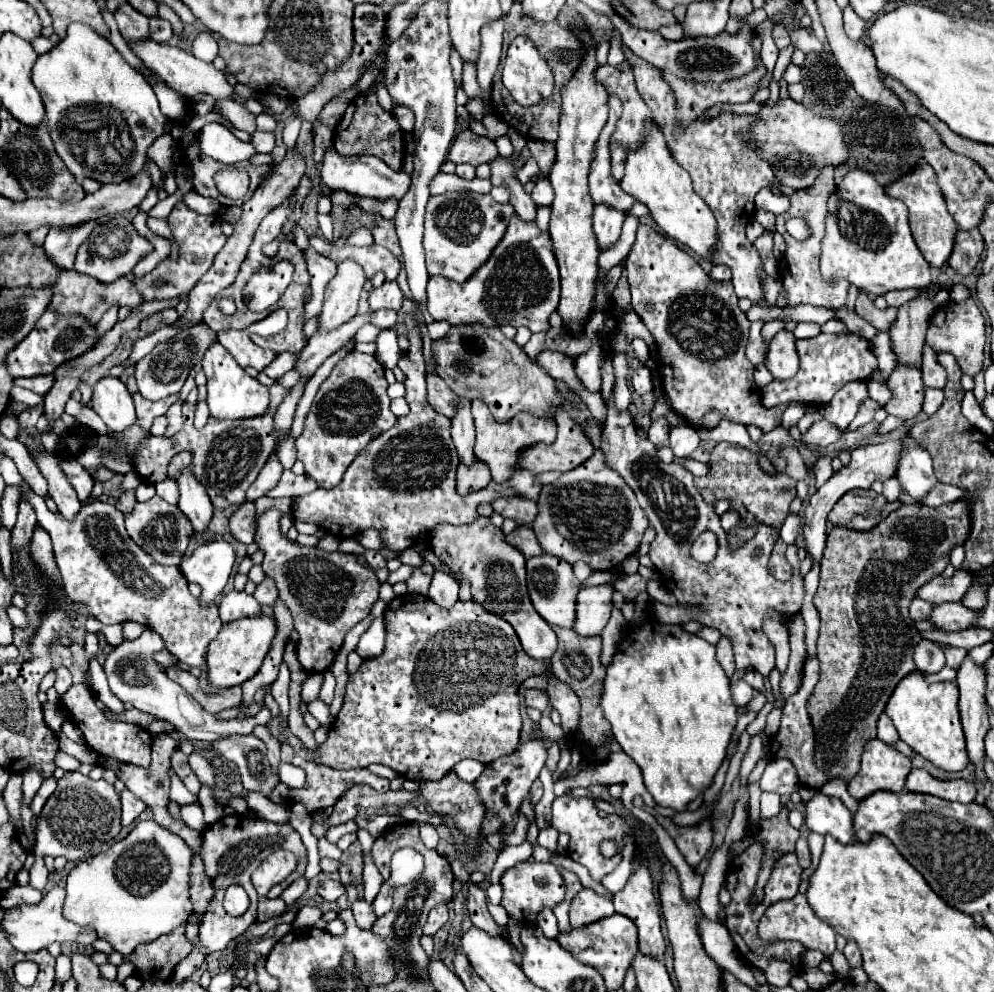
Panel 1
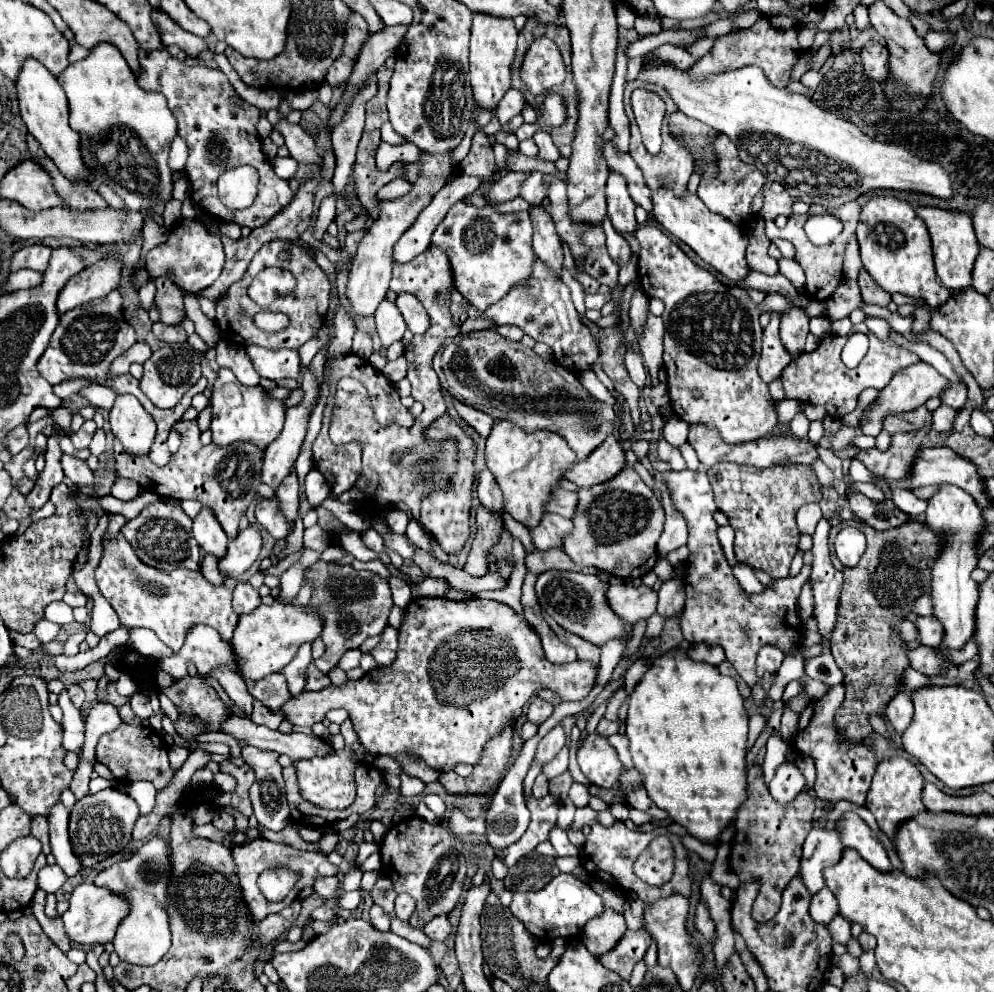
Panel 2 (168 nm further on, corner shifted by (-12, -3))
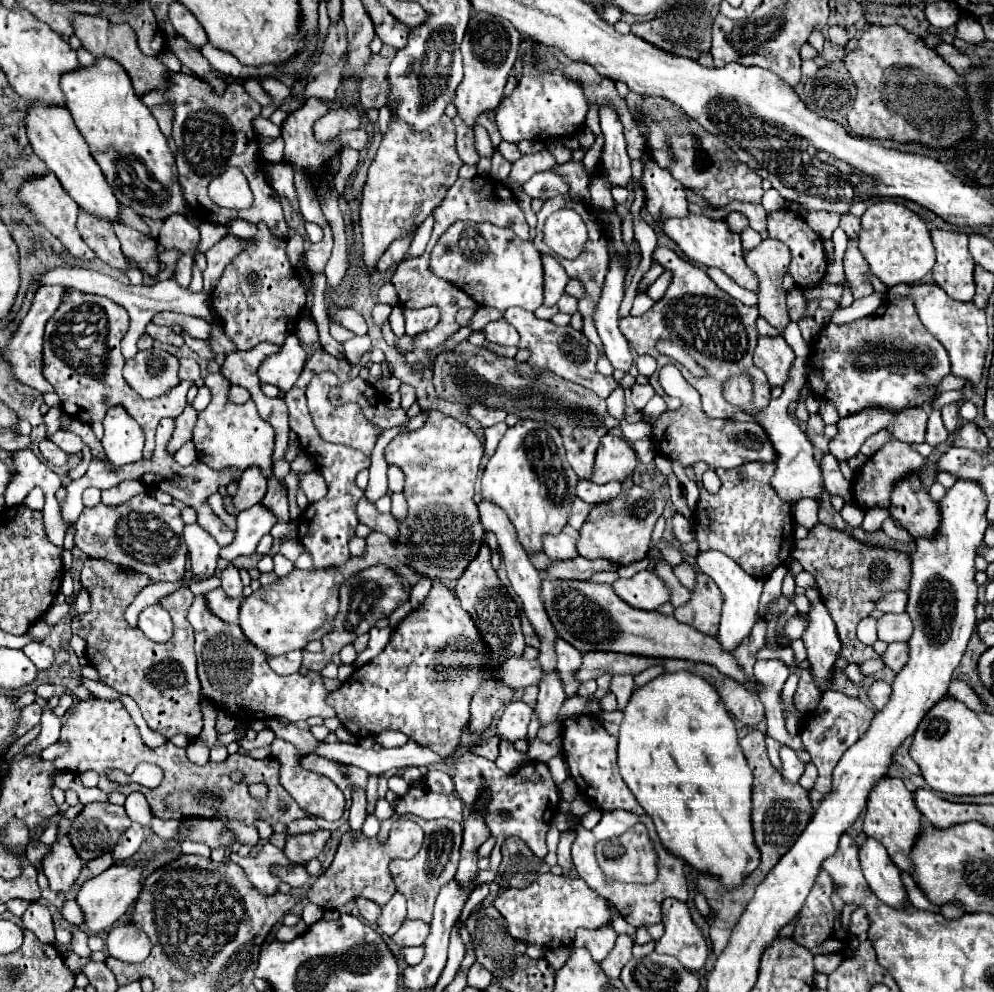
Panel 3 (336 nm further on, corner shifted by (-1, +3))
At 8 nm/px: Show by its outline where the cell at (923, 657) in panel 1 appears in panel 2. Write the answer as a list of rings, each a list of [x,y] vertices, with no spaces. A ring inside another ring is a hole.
[[[919,646],[919,648],[909,650],[907,658],[909,658],[909,666],[913,670],[927,674],[927,676],[939,672],[939,668],[943,666],[943,662],[939,662],[939,656],[935,656],[935,650],[927,648],[927,646]]]

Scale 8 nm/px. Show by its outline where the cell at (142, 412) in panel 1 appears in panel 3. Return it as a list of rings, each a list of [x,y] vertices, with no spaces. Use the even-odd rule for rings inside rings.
[[[70,290],[64,296],[60,308],[46,324],[42,370],[44,378],[56,388],[64,412],[86,424],[102,420],[110,406],[122,404],[146,434],[144,458],[148,460],[154,454],[154,436],[158,422],[164,416],[176,418],[182,414],[184,406],[188,404],[186,392],[194,384],[190,380],[182,380],[164,398],[156,400],[140,398],[122,378],[124,358],[120,354],[120,340],[128,332],[128,324],[130,324],[128,312],[110,298]]]

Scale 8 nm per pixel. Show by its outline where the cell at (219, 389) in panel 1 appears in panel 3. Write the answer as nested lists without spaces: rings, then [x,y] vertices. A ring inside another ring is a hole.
[[[210,372],[204,378],[204,386],[212,392],[212,402],[208,404],[206,410],[198,414],[198,422],[194,428],[194,444],[198,450],[198,458],[206,462],[214,470],[222,468],[236,468],[238,476],[248,468],[248,466],[260,466],[264,470],[264,476],[272,476],[272,446],[274,446],[274,430],[270,422],[262,420],[256,404],[246,402],[246,404],[234,404],[228,400],[230,392],[230,380],[224,378],[220,372]]]

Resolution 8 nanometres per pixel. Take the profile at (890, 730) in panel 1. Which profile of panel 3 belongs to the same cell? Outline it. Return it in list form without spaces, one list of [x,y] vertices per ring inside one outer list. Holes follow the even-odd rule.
[[[878,680],[878,682],[874,682],[874,684],[870,686],[868,696],[870,696],[872,704],[874,704],[878,710],[882,710],[882,708],[886,706],[886,702],[890,700],[890,696],[892,696],[892,686]]]

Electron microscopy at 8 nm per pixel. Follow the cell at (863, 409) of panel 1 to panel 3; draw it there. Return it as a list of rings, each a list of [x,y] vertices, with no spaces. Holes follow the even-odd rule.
[[[914,406],[914,408],[902,410],[894,418],[894,424],[890,426],[890,430],[900,442],[924,442],[926,420],[928,420],[928,412],[920,406]]]

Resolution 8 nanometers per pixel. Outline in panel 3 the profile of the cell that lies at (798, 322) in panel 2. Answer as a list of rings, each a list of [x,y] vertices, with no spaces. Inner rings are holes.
[[[766,238],[766,240],[762,240],[760,246],[756,246],[750,252],[746,252],[744,258],[746,258],[746,264],[750,266],[750,270],[758,276],[758,292],[756,294],[758,294],[760,316],[764,316],[768,320],[768,324],[774,326],[782,334],[784,328],[792,322],[790,316],[788,316],[786,294],[784,294],[784,288],[782,288],[782,278],[788,272],[788,264],[790,264],[790,250],[782,242]]]

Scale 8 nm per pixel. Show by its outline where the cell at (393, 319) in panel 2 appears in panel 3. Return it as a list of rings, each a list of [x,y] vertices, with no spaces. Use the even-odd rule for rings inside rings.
[[[376,304],[374,310],[372,310],[372,320],[374,320],[374,324],[376,324],[378,328],[382,328],[382,324],[388,322],[390,312],[392,312],[392,306],[388,306],[388,304]]]

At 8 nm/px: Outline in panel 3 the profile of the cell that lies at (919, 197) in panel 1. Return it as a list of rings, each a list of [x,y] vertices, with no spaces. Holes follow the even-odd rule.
[[[932,230],[936,264],[932,276],[936,284],[954,300],[966,302],[974,296],[974,258],[968,252],[968,236],[952,230]]]

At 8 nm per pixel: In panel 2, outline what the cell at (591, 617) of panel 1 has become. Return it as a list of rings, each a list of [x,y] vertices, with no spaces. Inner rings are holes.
[[[631,584],[609,586],[607,598],[609,598],[613,612],[633,624],[653,616],[655,608],[657,608],[657,592],[645,584],[641,584],[641,586],[631,586]]]

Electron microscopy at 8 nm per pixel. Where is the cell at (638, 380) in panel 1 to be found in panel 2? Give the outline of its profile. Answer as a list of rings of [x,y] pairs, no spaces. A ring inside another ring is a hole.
[[[631,348],[625,352],[625,368],[631,376],[631,380],[643,388],[645,386],[645,378],[647,378],[647,372],[645,372],[645,366],[643,366],[643,360],[637,358],[637,352],[633,352]]]

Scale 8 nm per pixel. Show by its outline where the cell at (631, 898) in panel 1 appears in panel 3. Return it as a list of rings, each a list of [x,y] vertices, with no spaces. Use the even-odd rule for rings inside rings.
[[[666,898],[662,902],[662,924],[664,934],[656,940],[654,952],[670,954],[678,958],[686,970],[698,972],[706,962],[708,946],[698,926],[692,922],[688,906],[680,900]]]

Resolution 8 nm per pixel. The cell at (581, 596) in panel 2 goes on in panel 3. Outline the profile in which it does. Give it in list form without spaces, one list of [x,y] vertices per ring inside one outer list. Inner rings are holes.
[[[542,580],[542,602],[556,632],[580,652],[606,650],[654,658],[686,658],[714,664],[722,670],[722,674],[738,680],[740,684],[746,682],[746,674],[736,666],[734,656],[720,650],[716,638],[708,638],[706,634],[676,622],[674,616],[662,616],[658,612],[628,606],[614,594],[610,584],[592,580]]]

